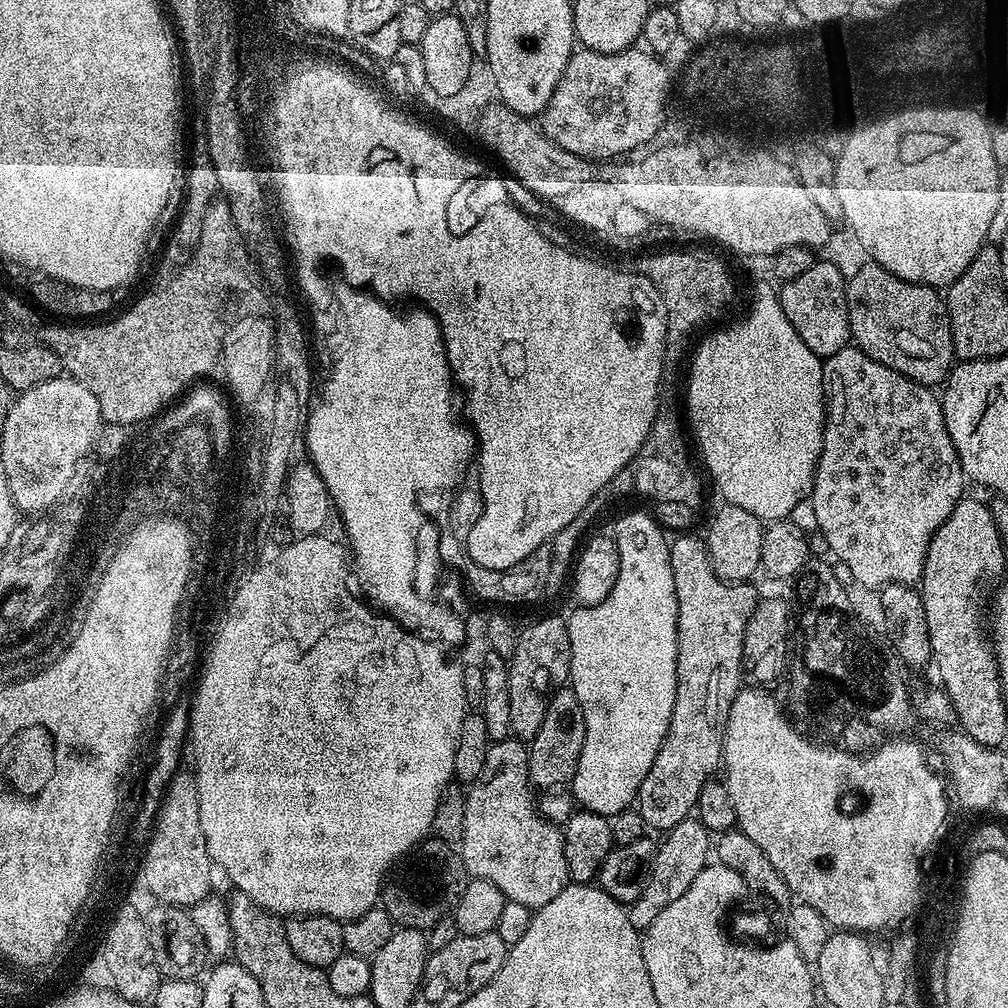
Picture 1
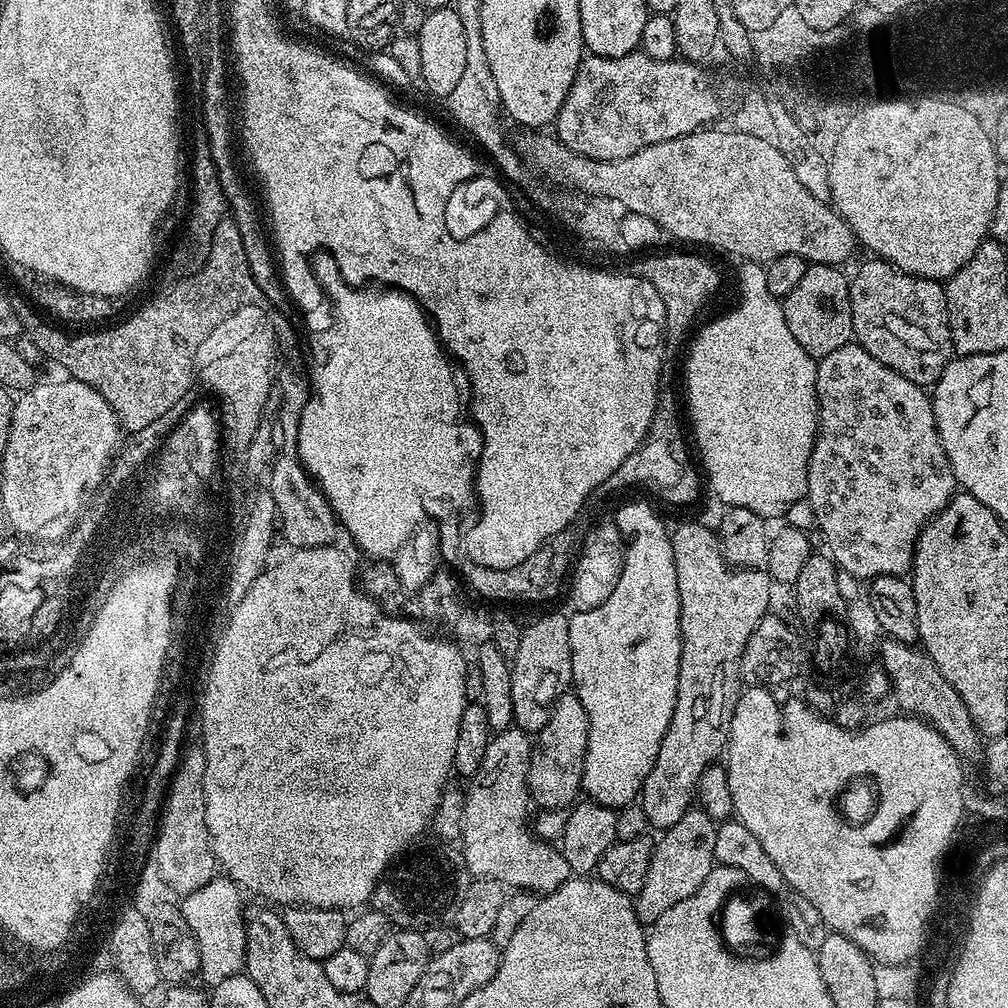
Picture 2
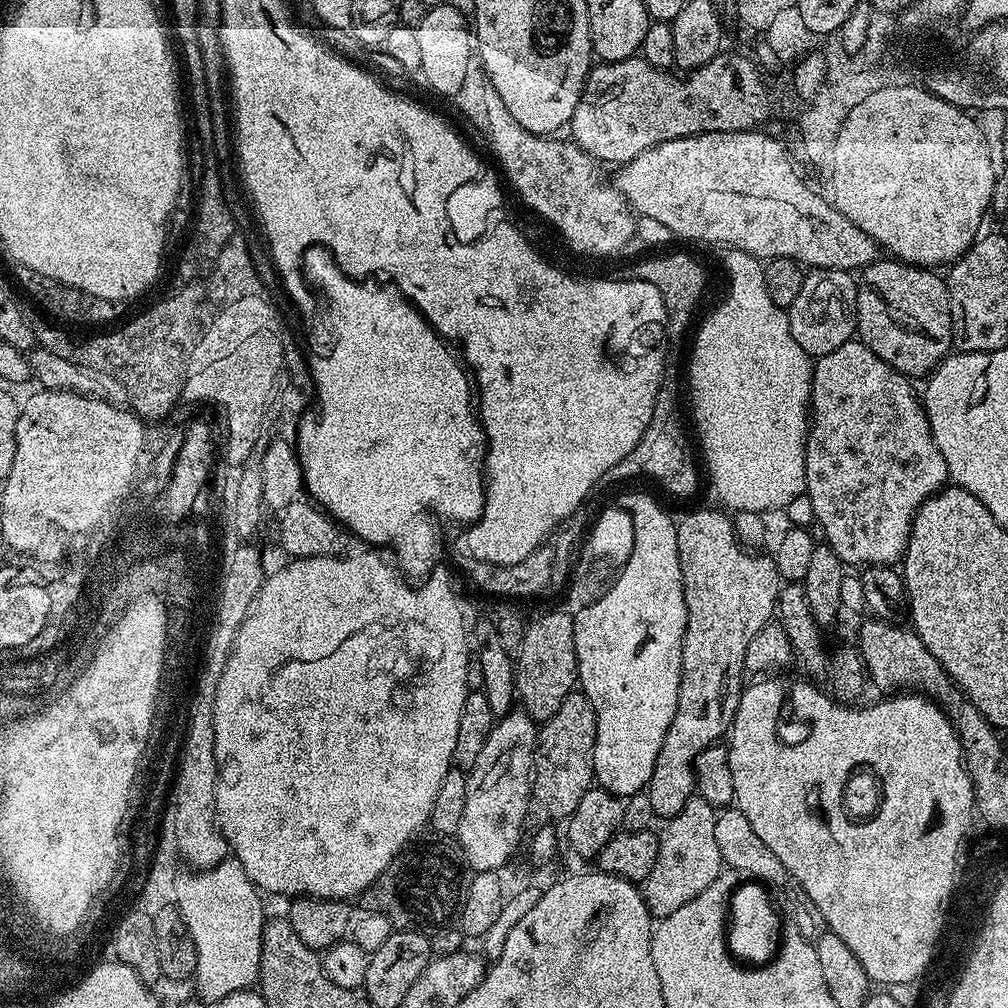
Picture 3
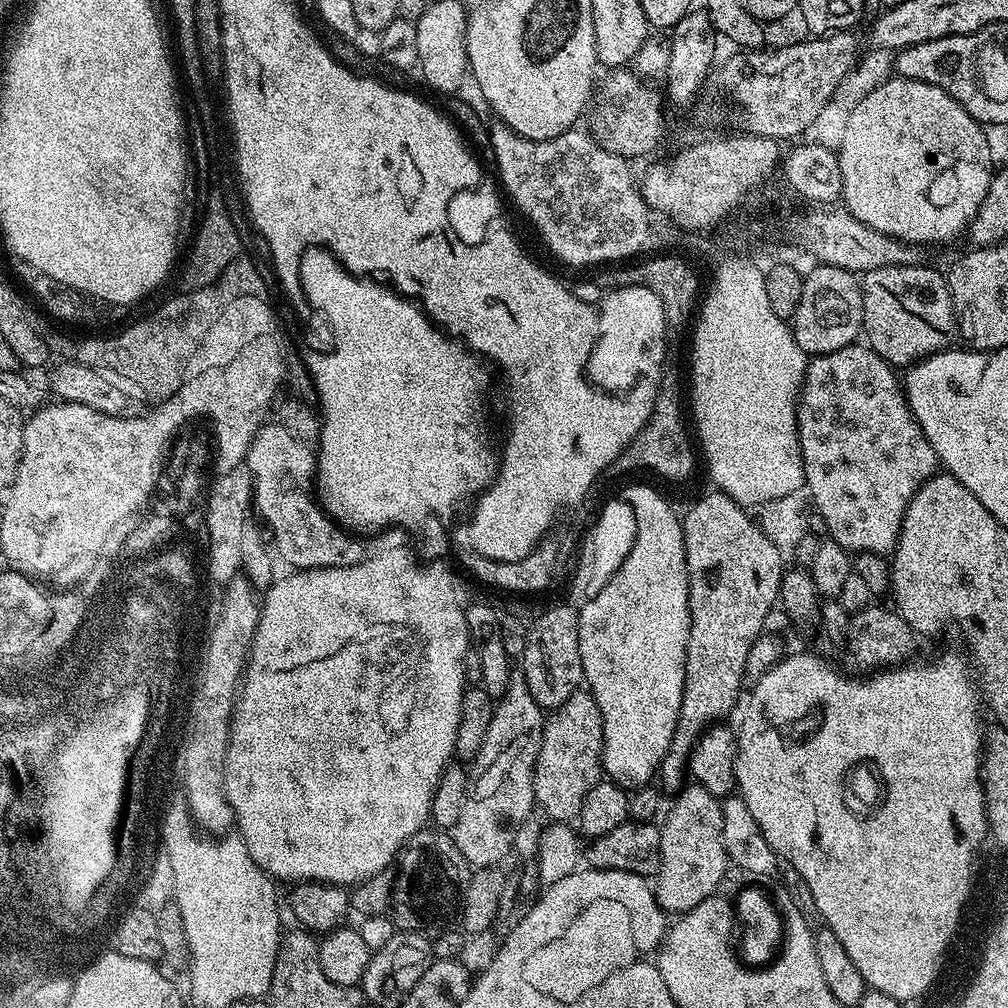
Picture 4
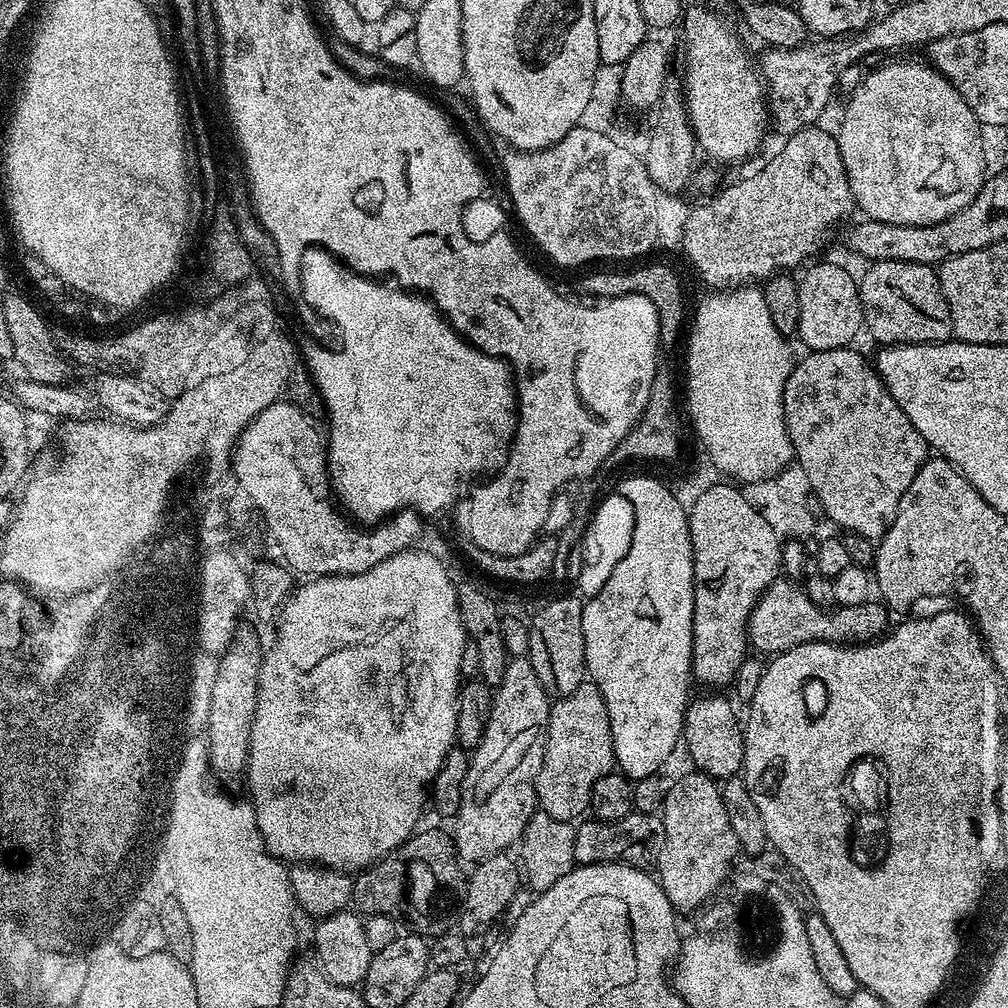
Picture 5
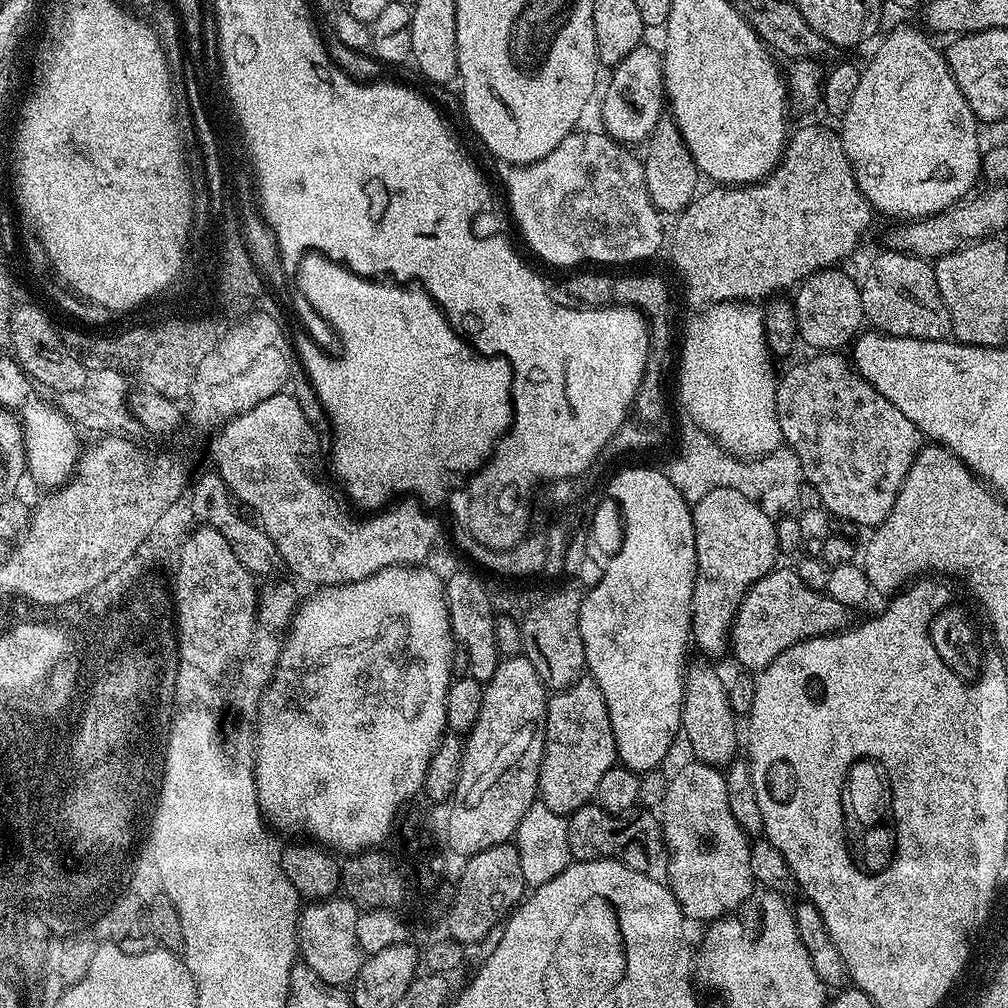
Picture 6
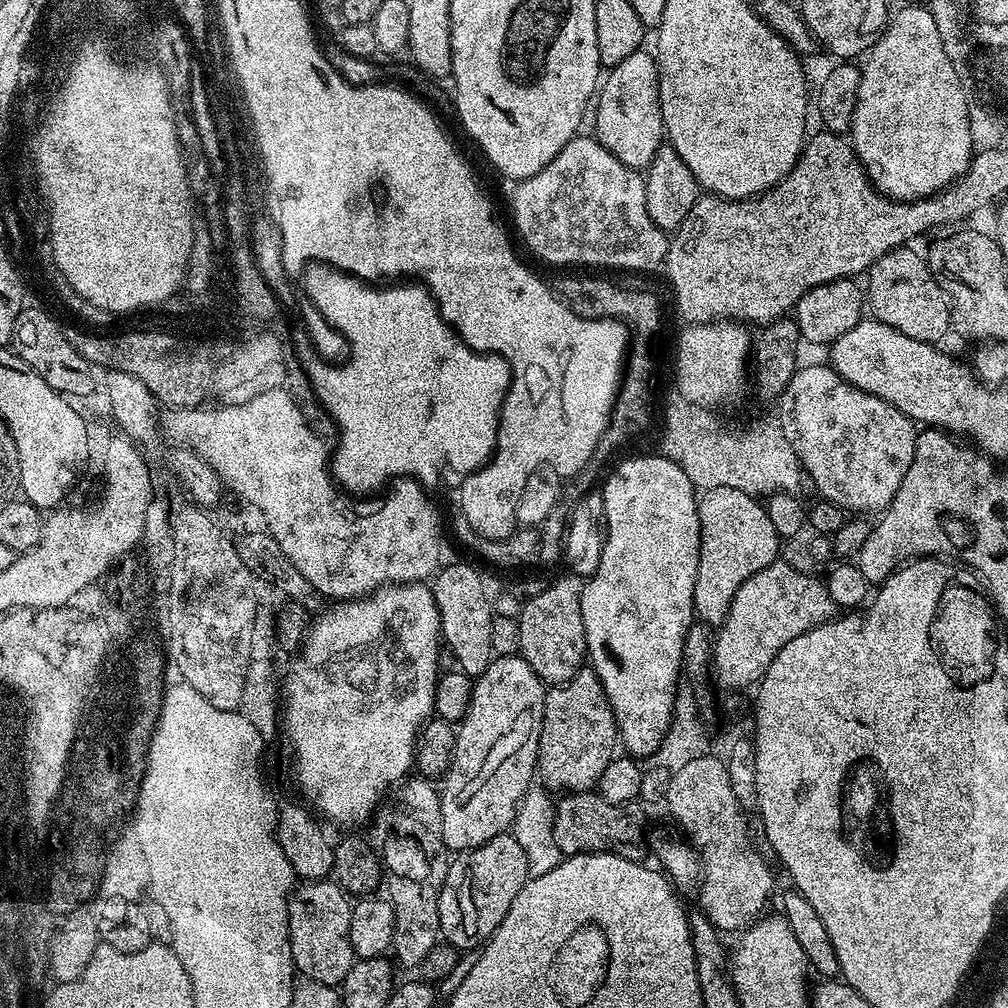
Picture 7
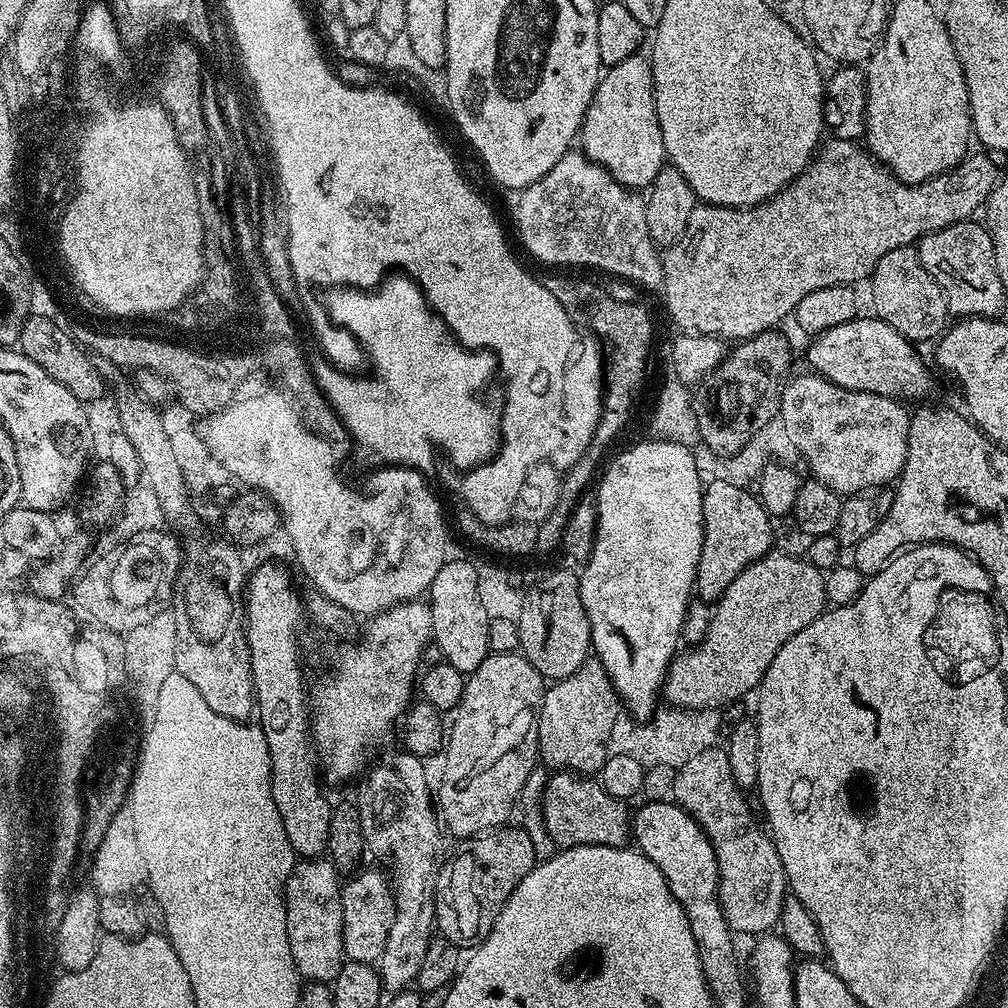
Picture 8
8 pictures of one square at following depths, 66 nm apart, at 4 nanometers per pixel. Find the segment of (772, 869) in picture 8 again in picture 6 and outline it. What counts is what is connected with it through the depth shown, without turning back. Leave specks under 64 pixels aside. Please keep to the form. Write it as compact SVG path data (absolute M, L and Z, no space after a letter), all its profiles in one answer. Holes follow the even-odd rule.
M693 762L668 776L662 805L662 831L666 857L668 856L666 883L672 889L672 896L678 902L680 911L689 921L722 920L735 913L739 904L747 902L754 886L751 870L752 845L749 833L744 832L742 826L738 826L738 818L734 818L734 813L730 810L724 773L717 765Z

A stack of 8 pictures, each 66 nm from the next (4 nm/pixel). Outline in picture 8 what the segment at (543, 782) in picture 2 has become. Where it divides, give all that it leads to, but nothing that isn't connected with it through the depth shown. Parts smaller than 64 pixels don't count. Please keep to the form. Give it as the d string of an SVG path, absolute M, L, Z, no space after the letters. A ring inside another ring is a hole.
M590 658L574 670L566 678L549 683L544 689L544 701L540 707L538 718L539 759L549 769L575 772L577 774L596 774L609 758L608 739L610 730L614 730L614 722L622 715L622 701L612 684L610 674L606 674L606 666L595 658Z

